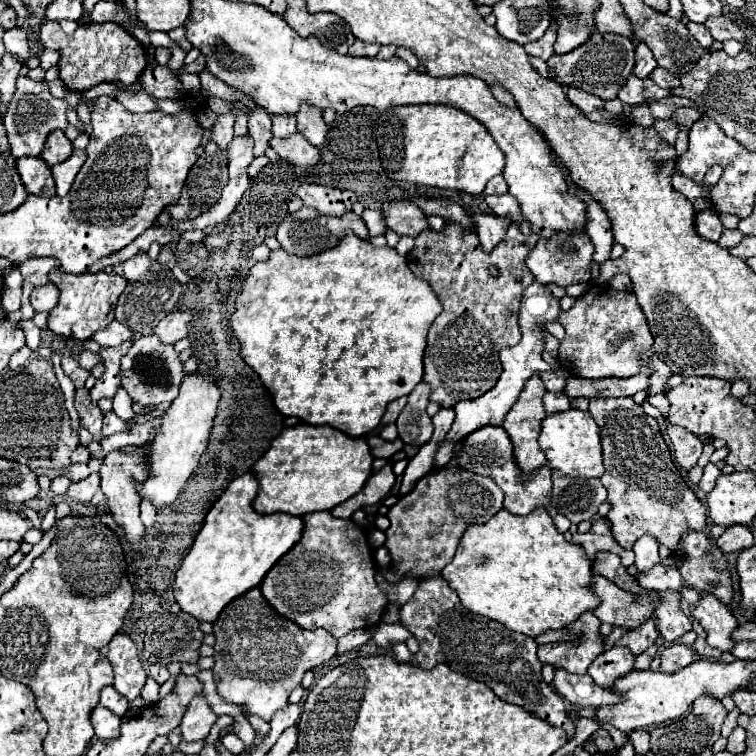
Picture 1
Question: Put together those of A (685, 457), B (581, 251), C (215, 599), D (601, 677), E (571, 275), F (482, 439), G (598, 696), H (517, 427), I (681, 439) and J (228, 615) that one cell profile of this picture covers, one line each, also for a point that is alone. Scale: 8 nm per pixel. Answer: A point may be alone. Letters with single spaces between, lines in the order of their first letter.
A I
B E
C
D
F
G
H
J

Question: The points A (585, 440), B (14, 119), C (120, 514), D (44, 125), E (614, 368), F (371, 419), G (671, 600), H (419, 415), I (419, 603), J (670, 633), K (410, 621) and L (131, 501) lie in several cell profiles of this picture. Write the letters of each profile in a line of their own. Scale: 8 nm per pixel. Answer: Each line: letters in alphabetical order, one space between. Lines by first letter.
A
B D
C L
E
F
G J
H
I K

